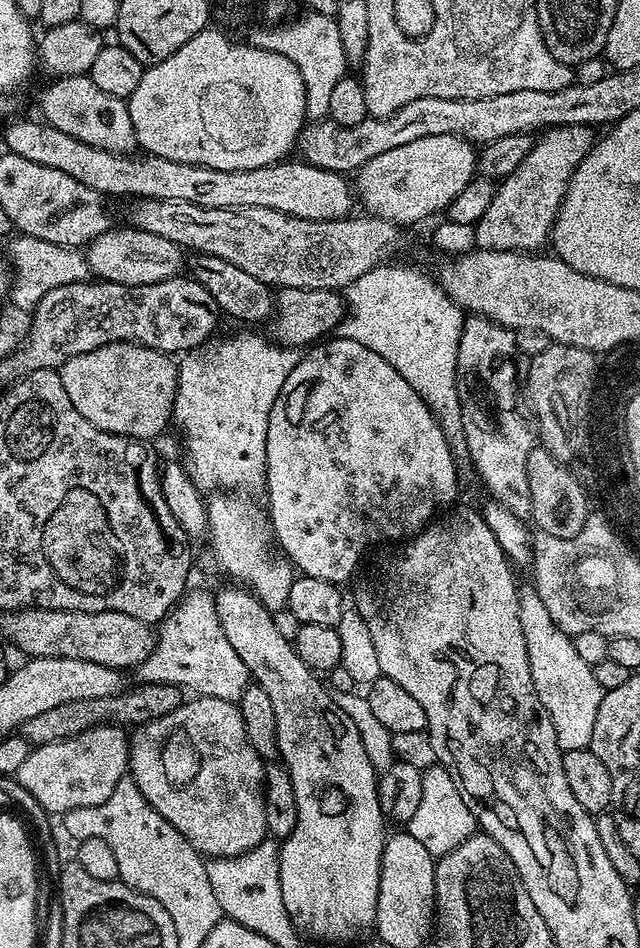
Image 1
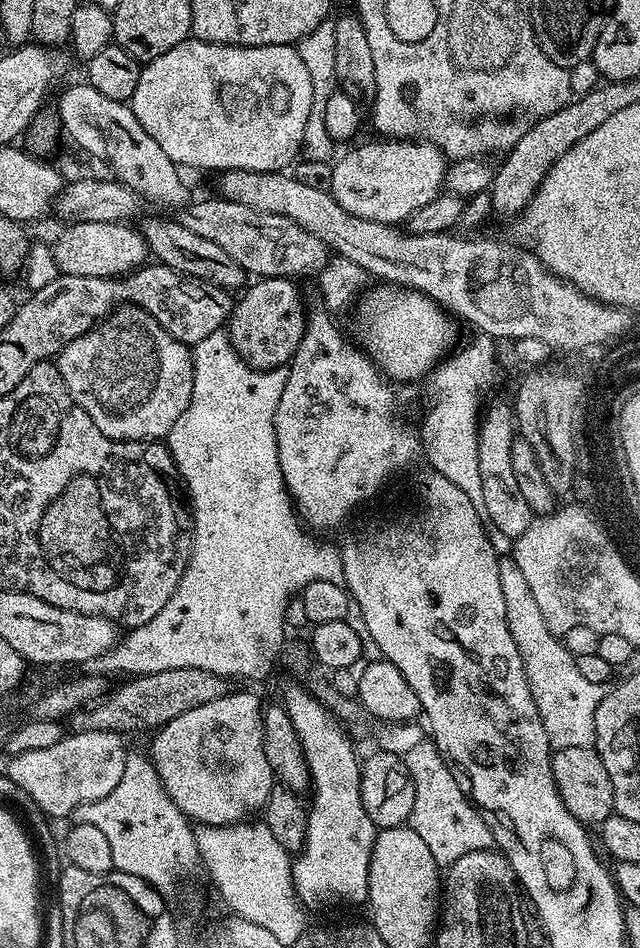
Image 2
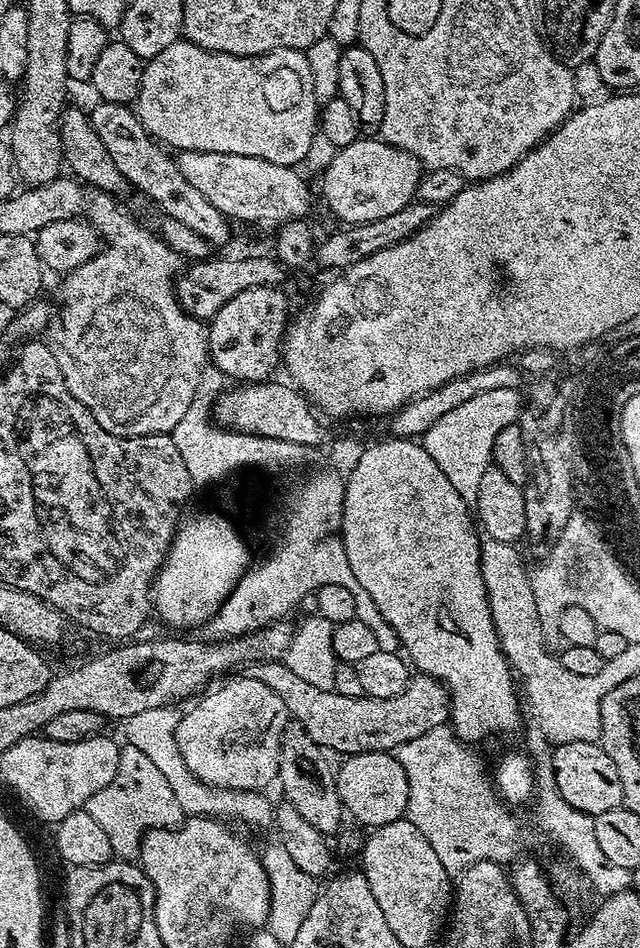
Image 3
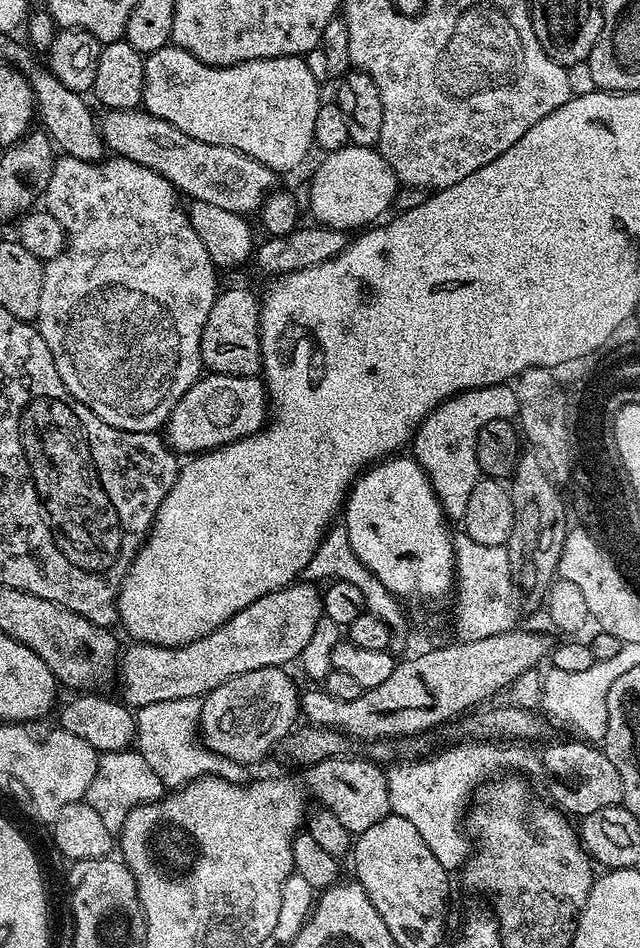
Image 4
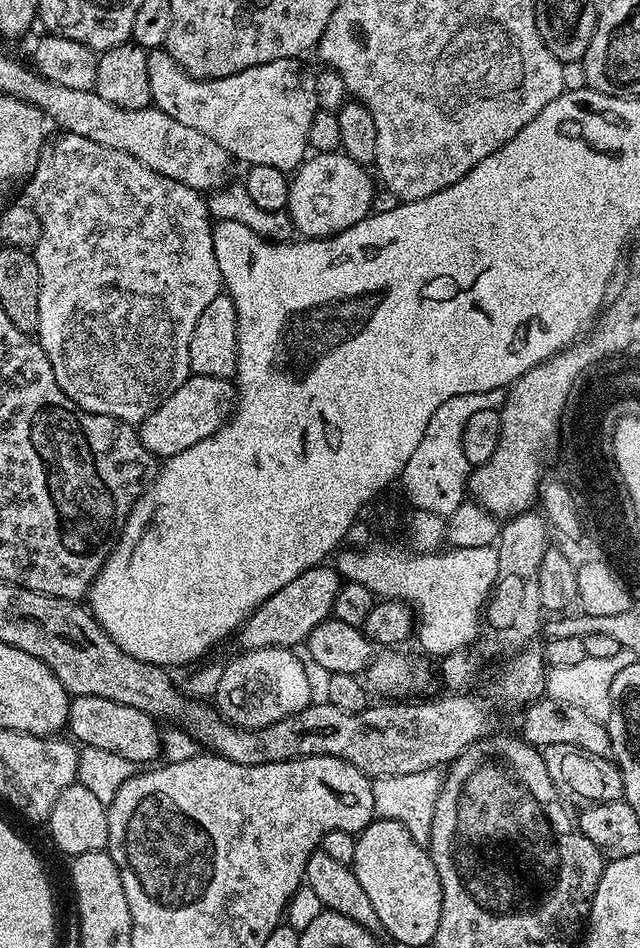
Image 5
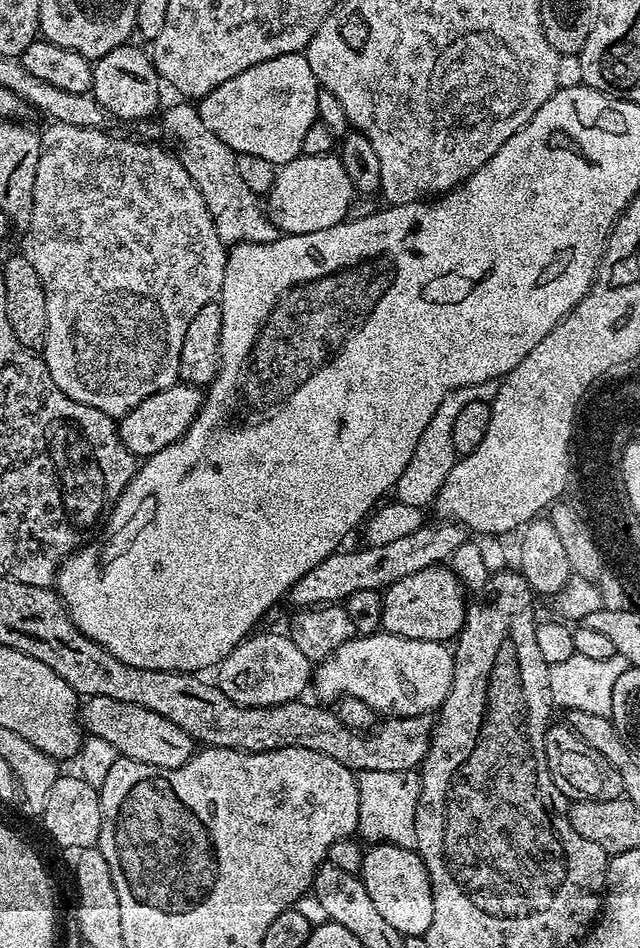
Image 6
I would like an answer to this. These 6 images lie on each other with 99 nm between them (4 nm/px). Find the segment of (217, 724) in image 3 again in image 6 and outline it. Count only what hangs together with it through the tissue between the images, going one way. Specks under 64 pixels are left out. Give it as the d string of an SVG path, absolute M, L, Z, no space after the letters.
M257 631L255 634L248 637L248 639L242 641L239 646L232 652L225 660L218 665L215 669L214 677L215 683L222 690L222 694L226 694L226 698L230 698L234 702L238 702L242 706L246 706L247 708L265 708L266 706L278 706L279 704L285 704L286 702L290 702L291 700L301 699L305 694L304 691L309 691L310 681L314 676L314 664L313 661L310 661L306 658L306 654L302 654L302 650L298 650L298 646L294 646L294 642L292 641L292 637L285 634L283 631L280 632L260 632Z

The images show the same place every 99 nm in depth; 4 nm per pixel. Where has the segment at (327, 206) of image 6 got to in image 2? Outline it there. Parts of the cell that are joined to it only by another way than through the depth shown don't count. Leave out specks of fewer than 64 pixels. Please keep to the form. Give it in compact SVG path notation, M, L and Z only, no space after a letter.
M384 138L379 142L352 146L357 148L350 149L332 168L330 191L342 210L350 210L358 218L400 226L414 210L440 195L450 164L440 149L423 140Z

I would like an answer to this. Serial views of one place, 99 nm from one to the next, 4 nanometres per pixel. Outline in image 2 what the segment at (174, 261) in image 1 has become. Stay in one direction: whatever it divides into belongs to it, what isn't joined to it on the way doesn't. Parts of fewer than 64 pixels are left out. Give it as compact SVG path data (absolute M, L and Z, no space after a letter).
M121 222L69 223L56 244L51 245L57 269L65 276L107 276L119 278L131 274L149 259L150 253L143 234Z

